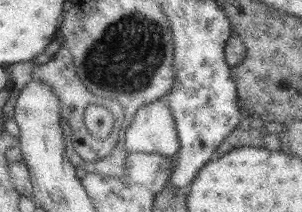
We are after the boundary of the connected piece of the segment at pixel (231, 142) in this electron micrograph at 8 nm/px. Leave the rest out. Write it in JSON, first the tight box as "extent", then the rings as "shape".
{"extent":[217,115,266,155],"shape":[[[249,115],[246,118],[241,118],[235,129],[218,145],[217,153],[224,155],[228,151],[244,147],[244,145],[252,145],[252,147],[264,147],[262,138],[266,131],[264,130],[263,119]]]}

